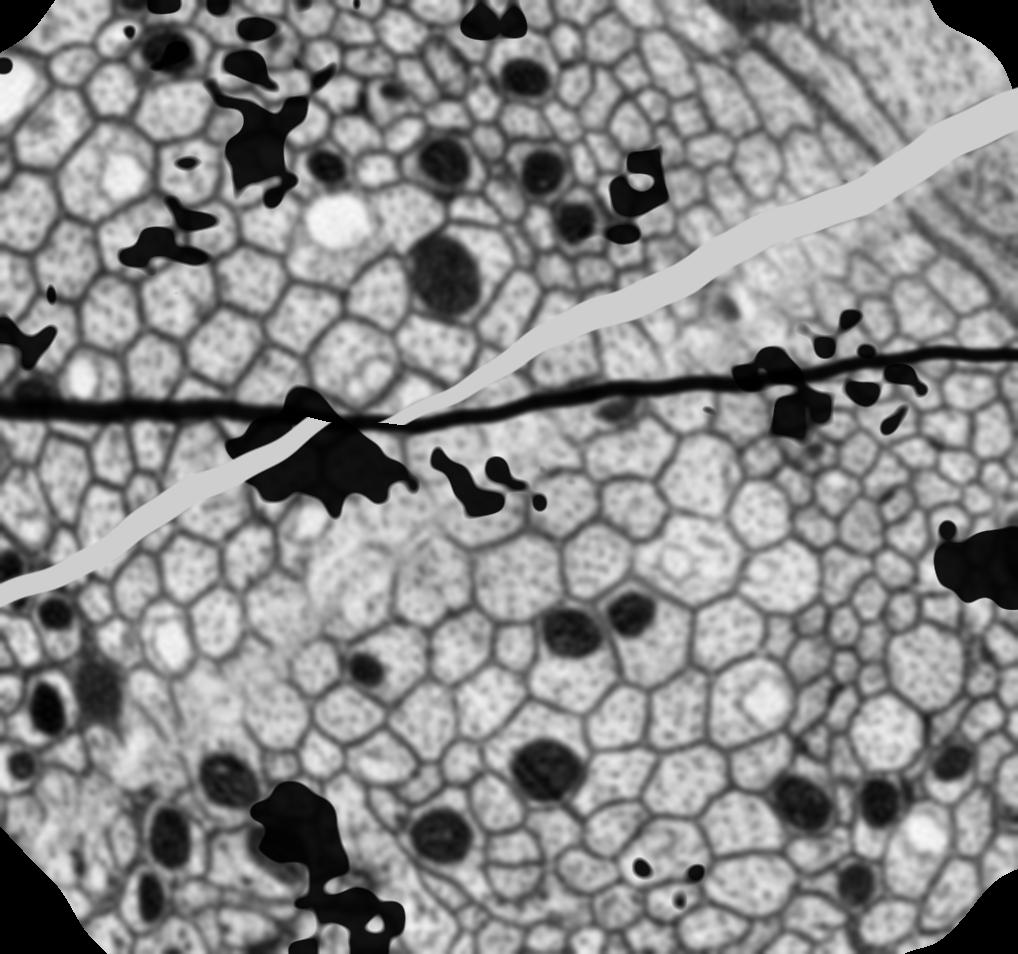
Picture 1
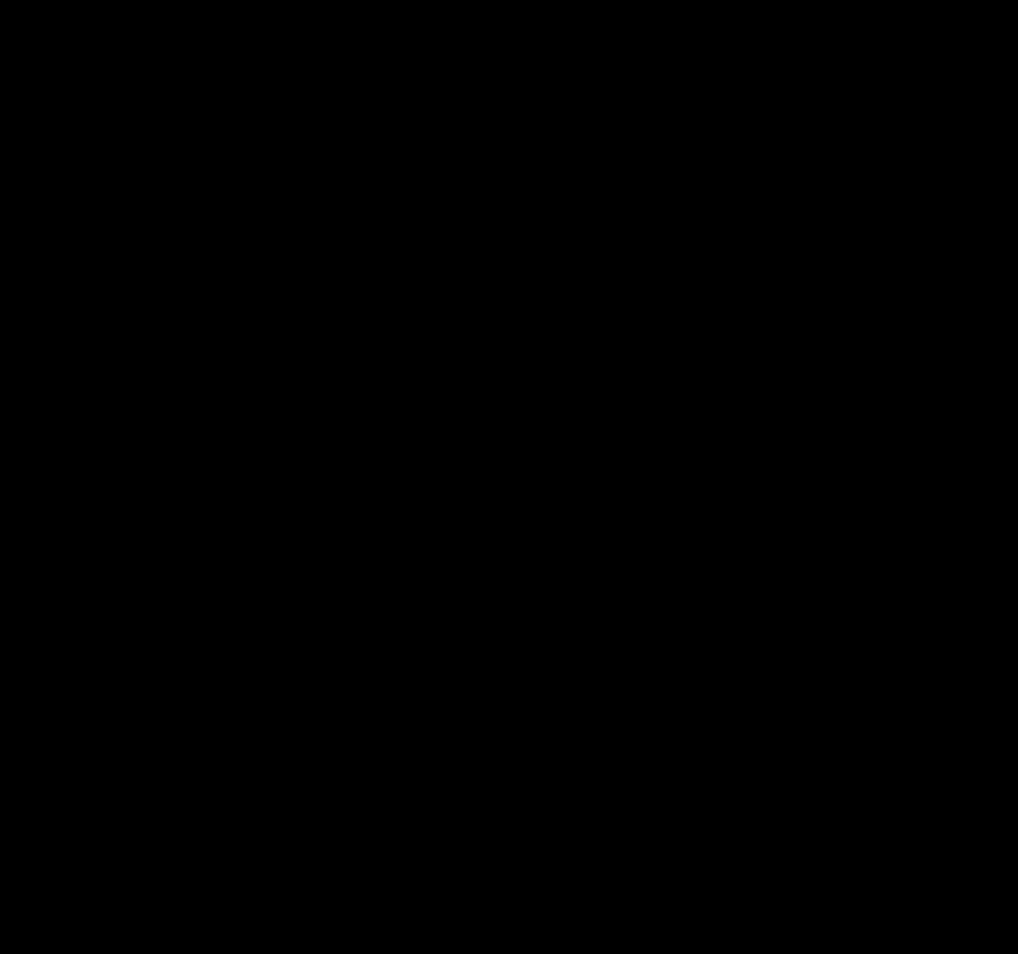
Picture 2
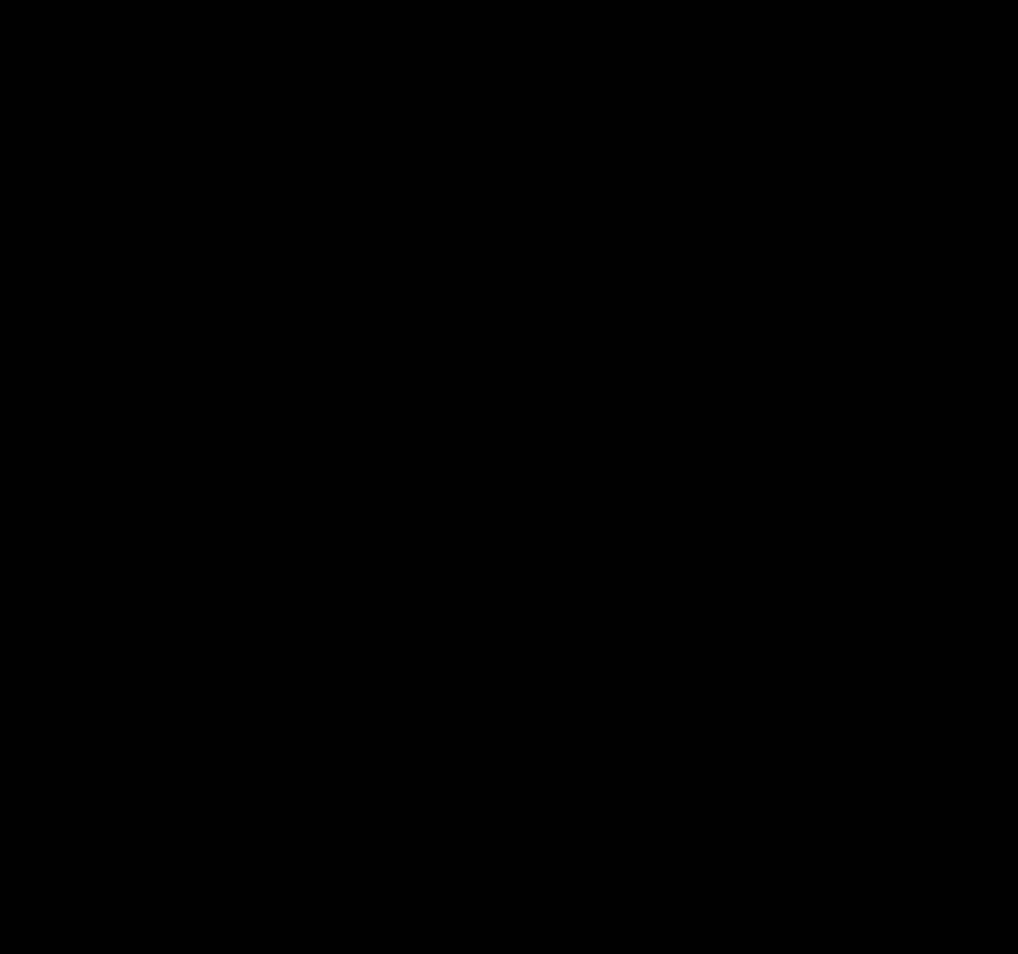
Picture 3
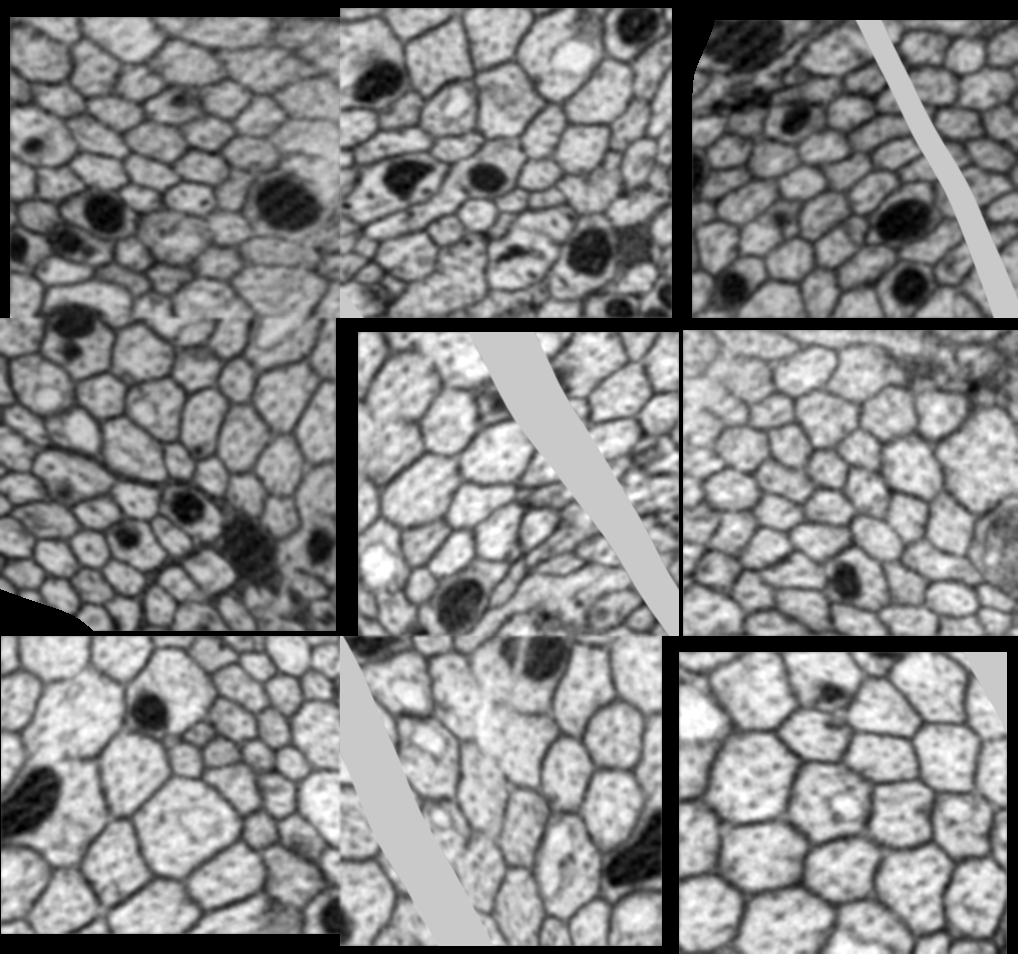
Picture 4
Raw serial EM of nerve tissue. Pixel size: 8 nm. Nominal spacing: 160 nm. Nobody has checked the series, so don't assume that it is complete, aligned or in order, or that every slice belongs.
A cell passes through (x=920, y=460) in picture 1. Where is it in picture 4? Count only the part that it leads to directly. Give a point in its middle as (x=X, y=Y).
(x=910, y=588)

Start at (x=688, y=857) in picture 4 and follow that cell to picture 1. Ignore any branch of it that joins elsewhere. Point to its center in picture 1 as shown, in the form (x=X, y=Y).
(x=66, y=265)

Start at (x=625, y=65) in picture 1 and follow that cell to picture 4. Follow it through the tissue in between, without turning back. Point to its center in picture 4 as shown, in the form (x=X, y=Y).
(x=136, y=82)

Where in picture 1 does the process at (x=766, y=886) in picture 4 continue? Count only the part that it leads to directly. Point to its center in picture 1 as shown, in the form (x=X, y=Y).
(x=107, y=315)

